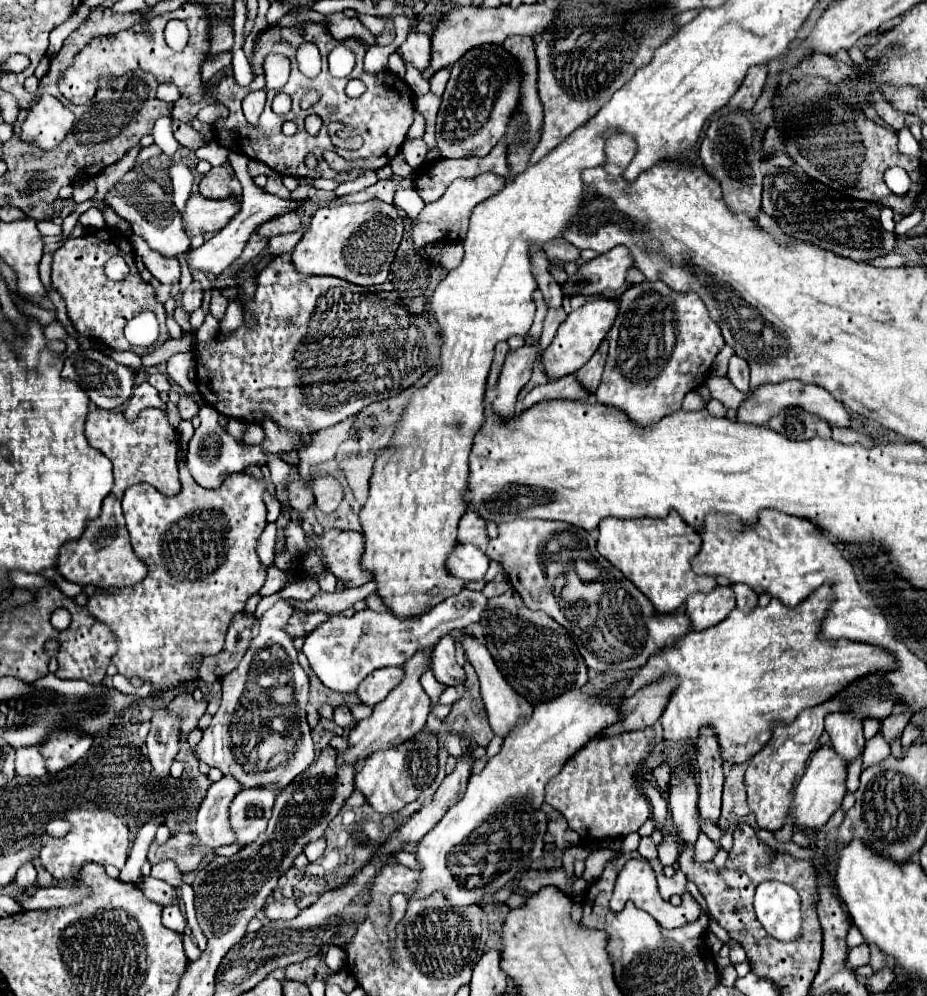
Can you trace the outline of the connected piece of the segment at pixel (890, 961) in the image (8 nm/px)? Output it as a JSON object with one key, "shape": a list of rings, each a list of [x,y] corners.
{"shape":[[[877,945],[871,947],[871,967],[875,971],[881,971],[883,967],[895,967],[895,959],[893,957],[887,957]]]}

